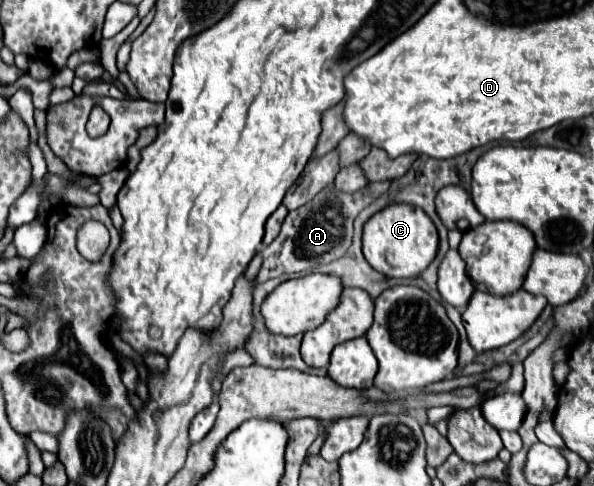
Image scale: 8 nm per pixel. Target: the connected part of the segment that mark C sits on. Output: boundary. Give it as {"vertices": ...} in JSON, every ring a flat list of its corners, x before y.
{"vertices":[[392,204,364,224,362,252,366,262,388,278,418,278,438,254,438,232,424,210,408,204]]}

